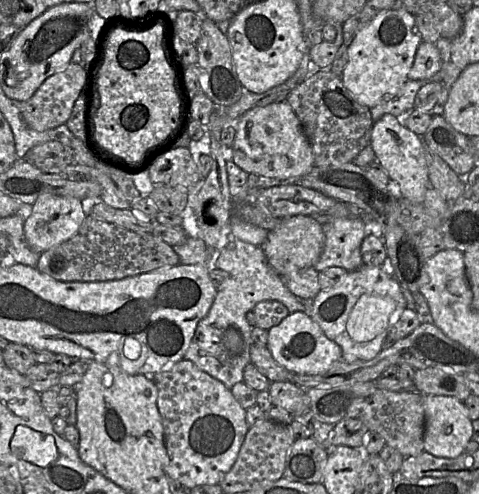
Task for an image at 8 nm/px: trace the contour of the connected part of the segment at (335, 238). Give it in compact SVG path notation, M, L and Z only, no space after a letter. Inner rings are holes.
M332 217L324 224L323 251L314 265L318 272L329 267L342 267L347 271L361 268L361 244L366 237L366 225L361 219Z

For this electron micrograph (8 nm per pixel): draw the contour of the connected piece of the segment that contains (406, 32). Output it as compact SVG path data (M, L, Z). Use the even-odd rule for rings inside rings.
M402 9L379 12L356 33L349 45L342 84L357 103L369 109L392 99L407 82L421 42L415 18L409 12Z

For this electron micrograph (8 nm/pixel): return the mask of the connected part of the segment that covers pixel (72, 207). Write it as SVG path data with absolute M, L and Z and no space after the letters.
M43 194L30 208L25 239L33 250L42 253L72 238L86 217L80 199Z

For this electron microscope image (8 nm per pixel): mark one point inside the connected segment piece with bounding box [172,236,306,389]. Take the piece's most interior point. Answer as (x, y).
(221, 345)

